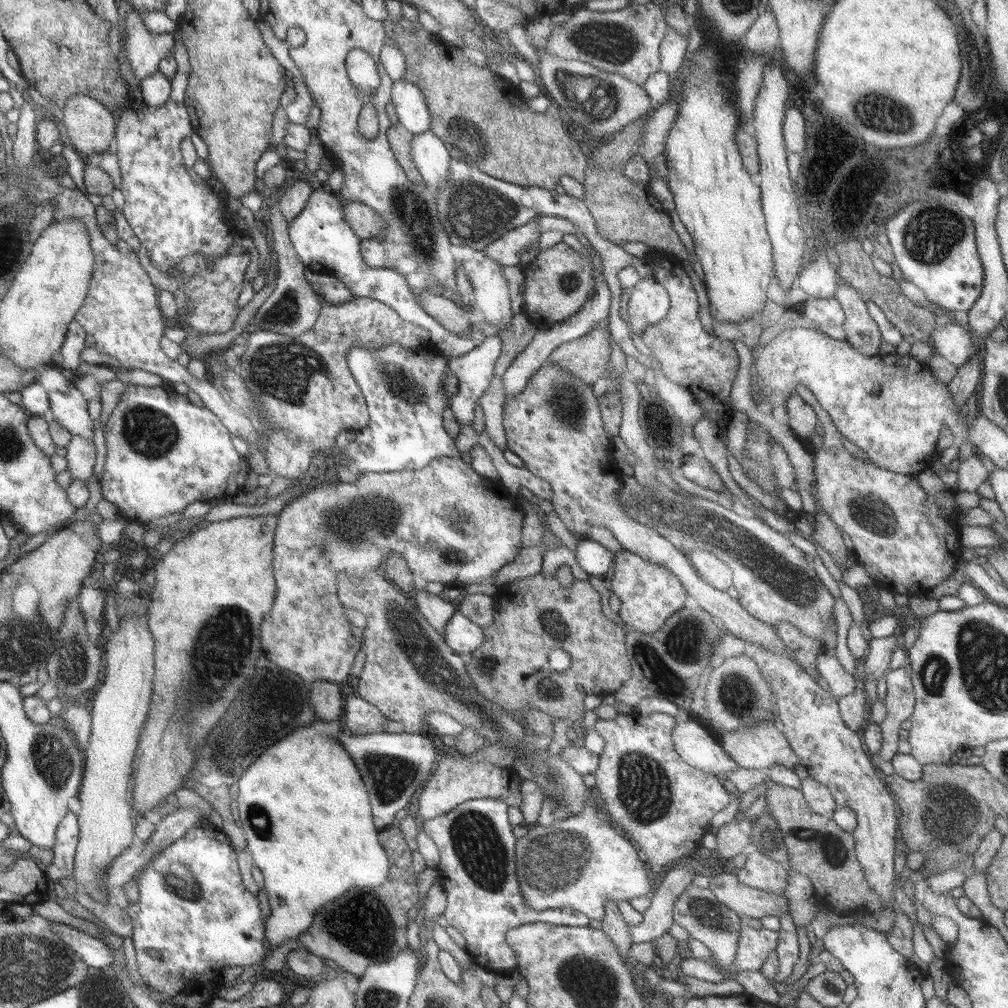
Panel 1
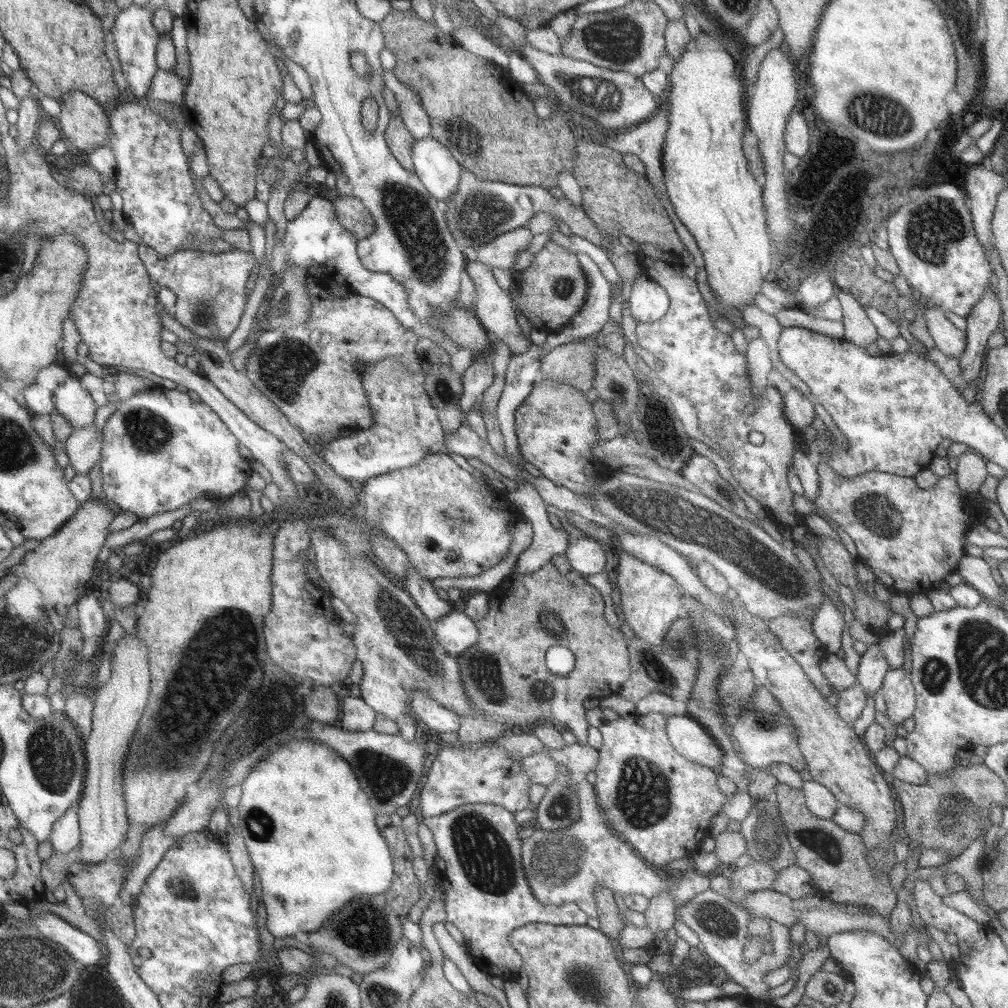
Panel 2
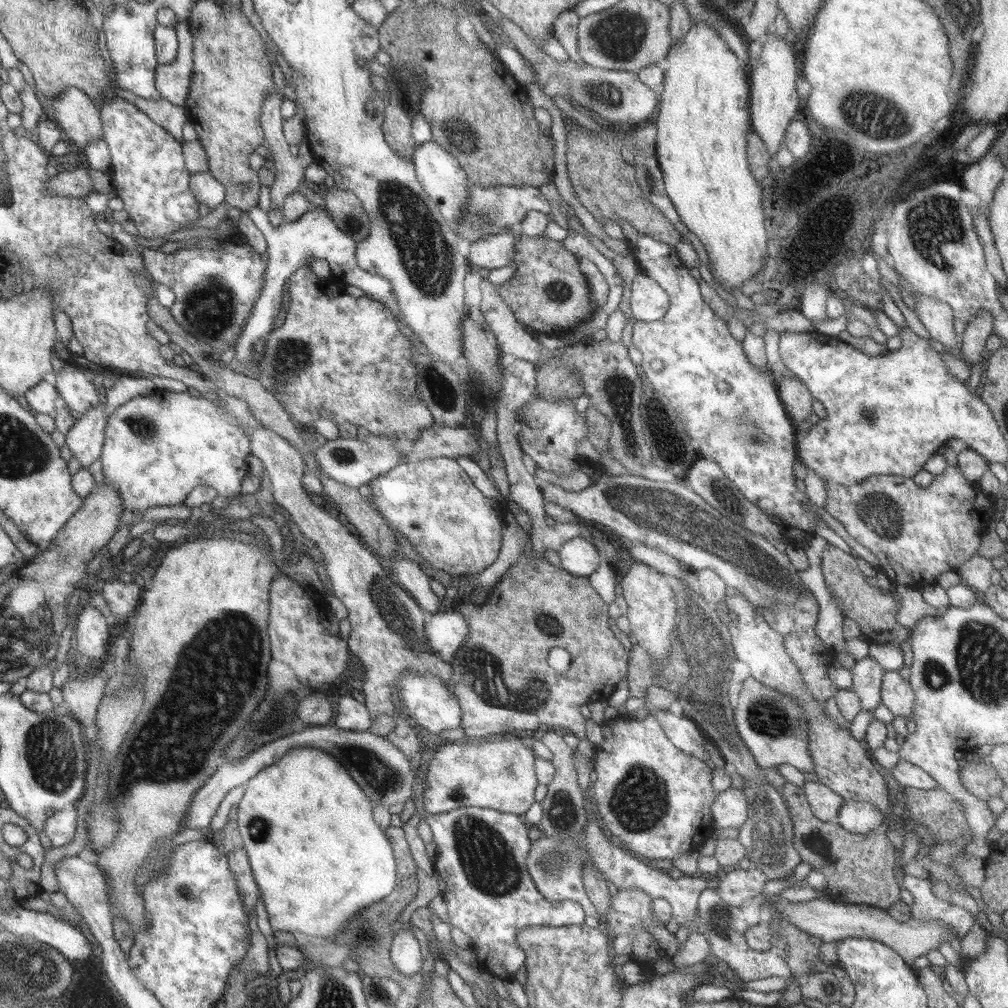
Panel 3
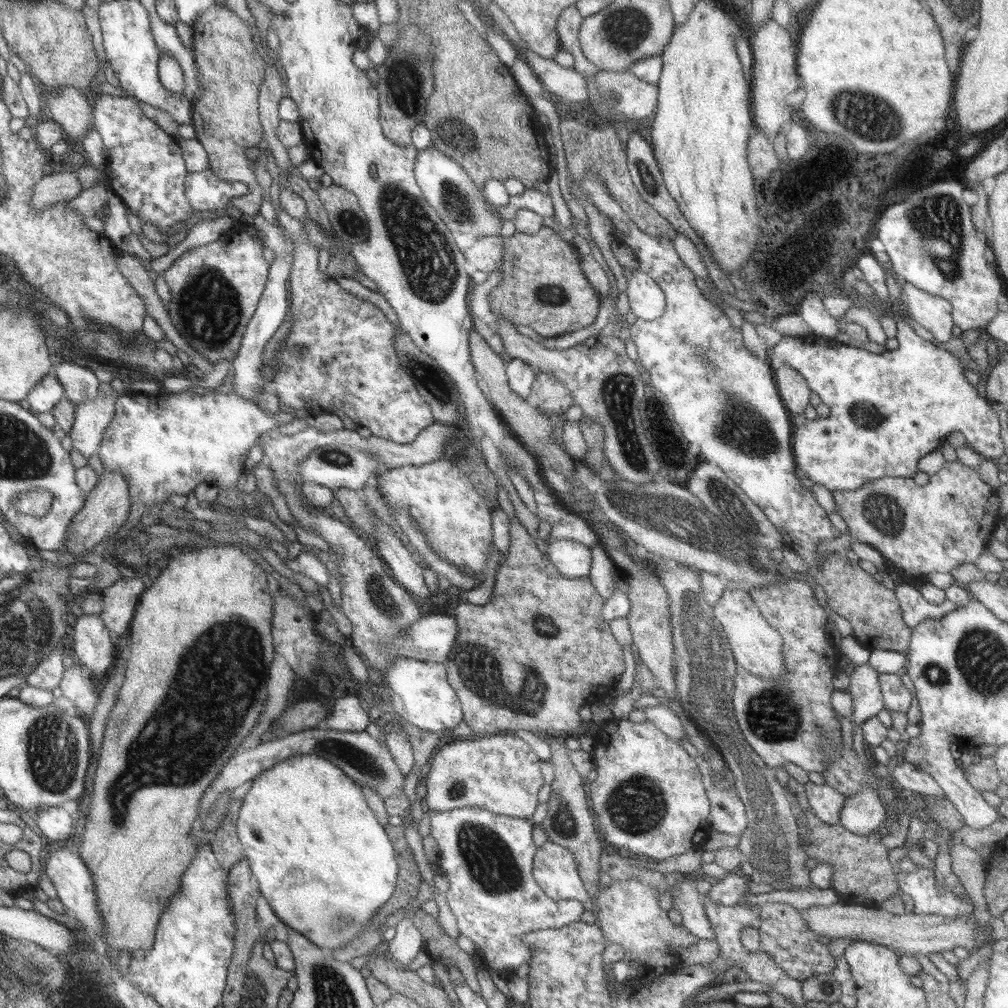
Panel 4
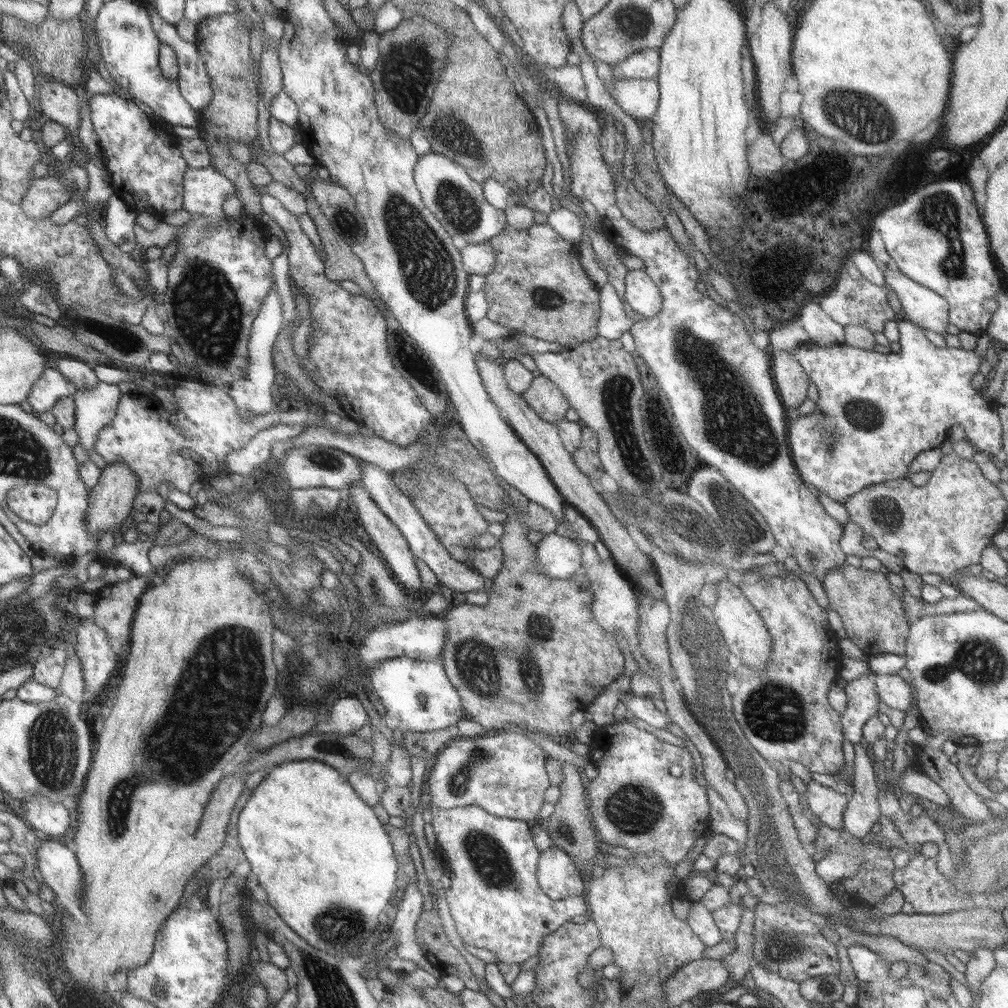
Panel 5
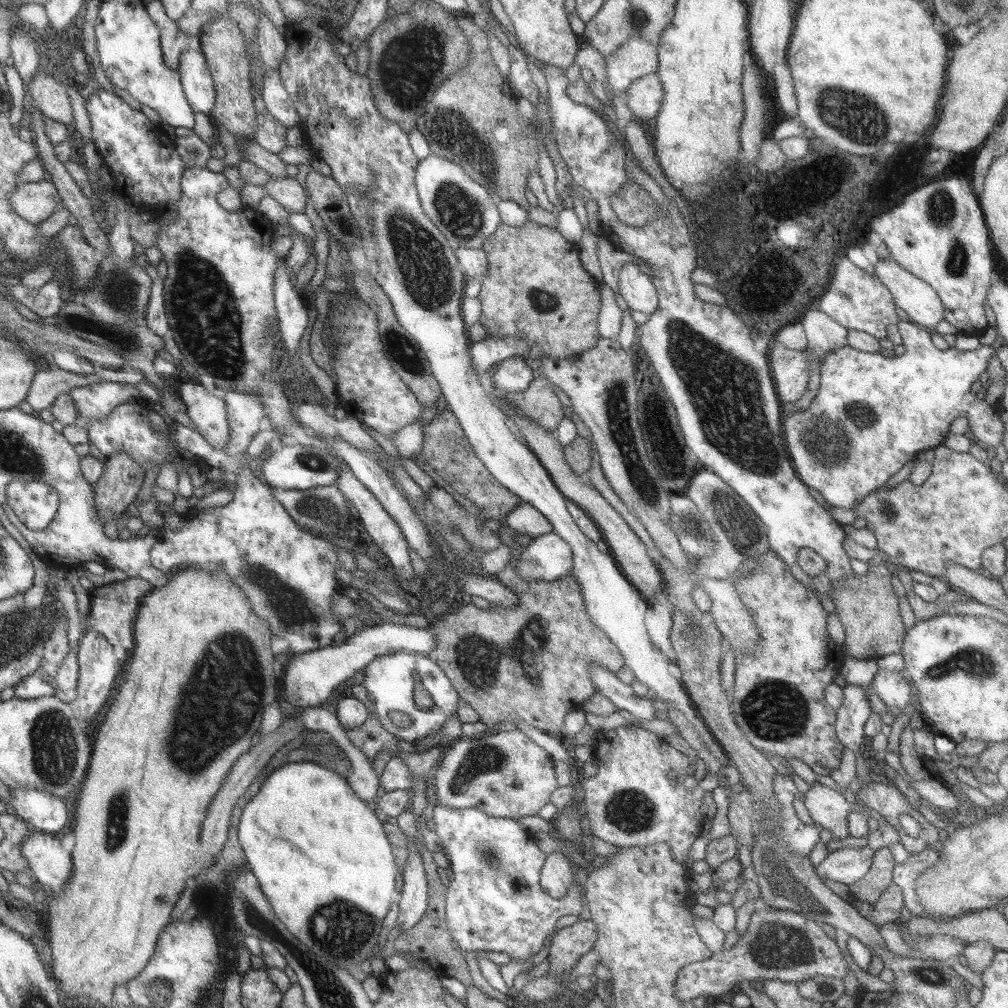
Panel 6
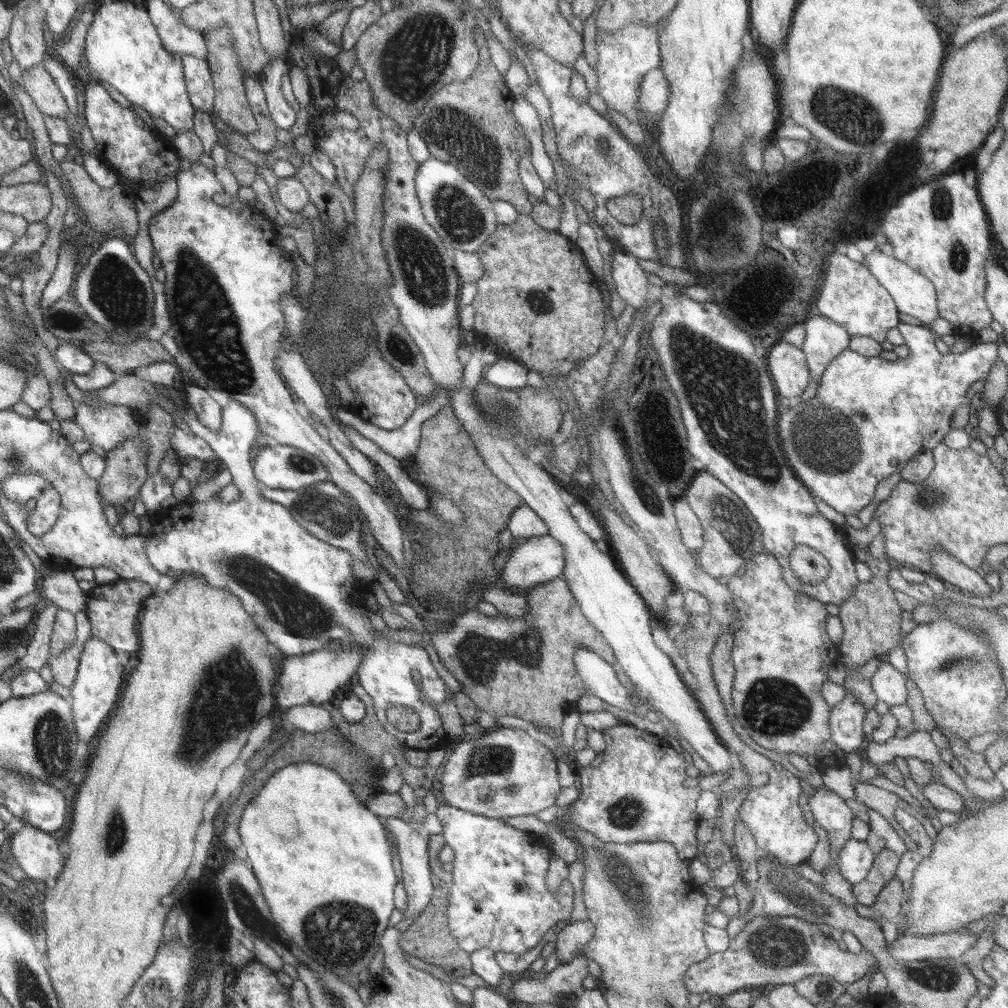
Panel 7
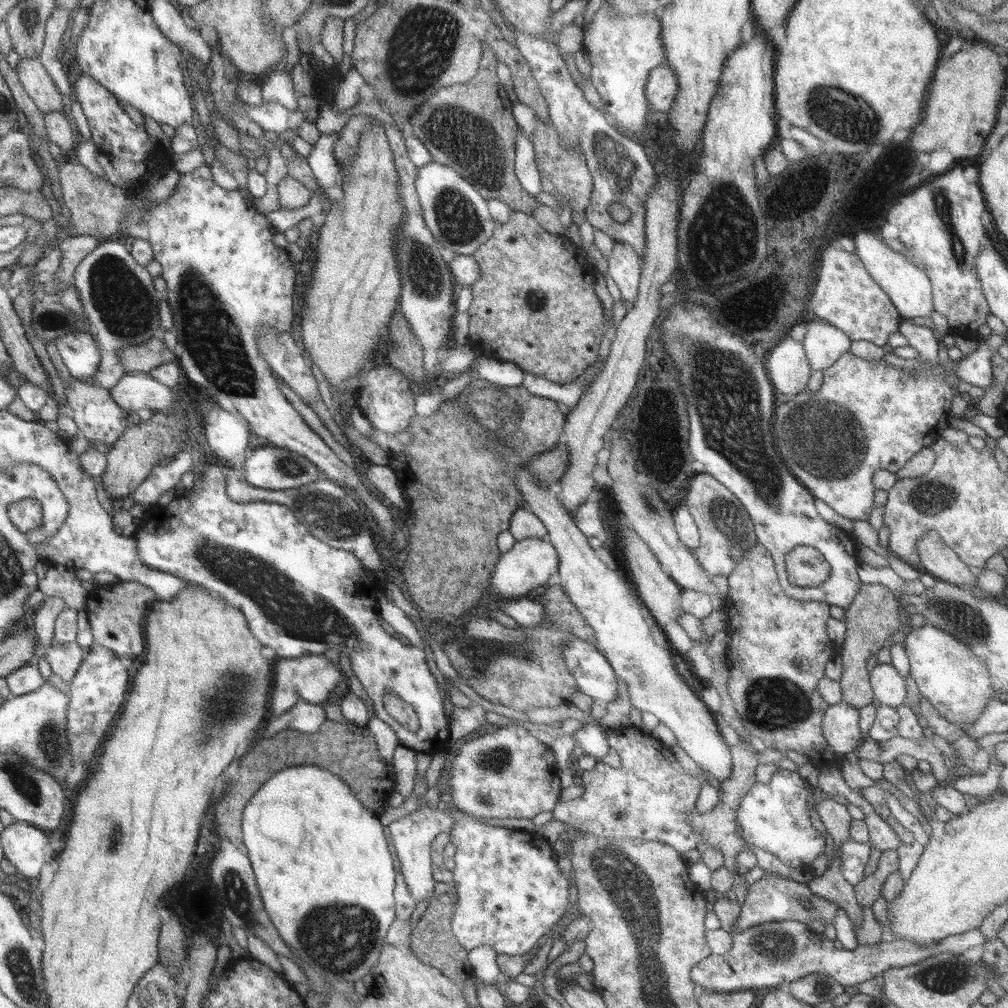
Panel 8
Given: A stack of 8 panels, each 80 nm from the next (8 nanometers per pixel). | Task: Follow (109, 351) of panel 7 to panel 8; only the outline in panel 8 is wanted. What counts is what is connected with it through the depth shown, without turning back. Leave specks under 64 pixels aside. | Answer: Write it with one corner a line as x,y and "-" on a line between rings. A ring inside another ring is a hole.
153,337
148,342
124,348
119,356
126,373
148,373
162,364
178,361
176,351
169,350
163,340

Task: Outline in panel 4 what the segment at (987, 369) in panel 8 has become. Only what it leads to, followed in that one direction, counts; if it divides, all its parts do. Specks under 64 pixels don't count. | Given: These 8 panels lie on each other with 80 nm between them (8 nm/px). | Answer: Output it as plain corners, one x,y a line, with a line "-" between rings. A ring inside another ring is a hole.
898,320
898,348
896,350
887,351
883,354
872,354
860,348
852,348
846,346
837,340
824,340
811,335
803,335
802,337
786,336
778,346
773,348
776,360
780,364
788,365
788,367
796,370
808,383
808,387
820,397
820,400
830,409
830,415
826,418
818,416
816,419
807,420
803,426
796,427
792,430
792,452
797,466
800,466
806,472
806,478
810,478
814,483
820,483
829,491
851,491
860,488
866,481
884,478
884,477
902,477
910,478
918,472
918,460
926,456
932,451
938,451
943,446
947,437
952,432
960,432
966,439
966,445
973,448
974,452
980,454
984,459
992,459
998,461
1005,455
1004,442
1001,440
1001,424
999,423
996,411
988,404
988,400
978,395
975,386
970,384
965,378
964,370
966,365
960,358
947,352
941,345
929,342
920,338
918,334
904,320

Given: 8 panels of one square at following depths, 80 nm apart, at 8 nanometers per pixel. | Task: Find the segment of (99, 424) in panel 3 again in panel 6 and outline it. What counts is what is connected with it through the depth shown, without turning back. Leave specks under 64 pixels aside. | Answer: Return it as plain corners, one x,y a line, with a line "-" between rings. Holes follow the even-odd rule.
98,382
92,386
73,388
69,395
79,412
77,425
88,429
93,420
102,420
120,403
142,401
134,384

